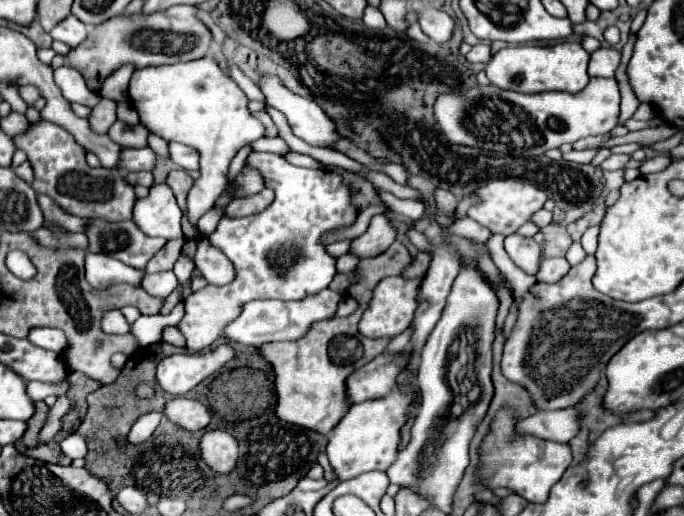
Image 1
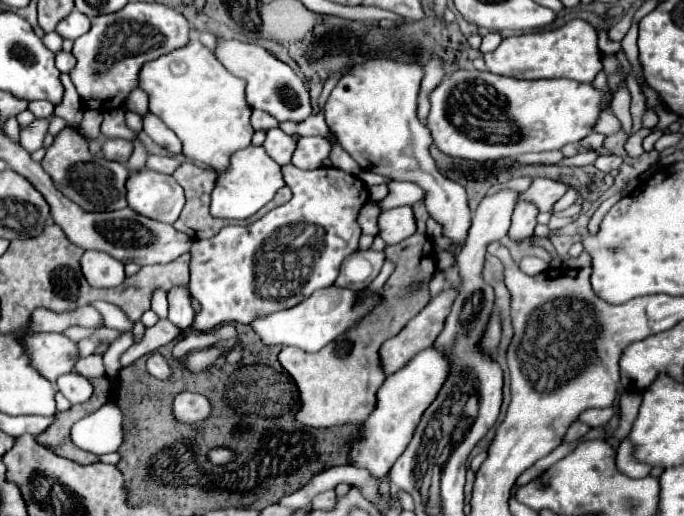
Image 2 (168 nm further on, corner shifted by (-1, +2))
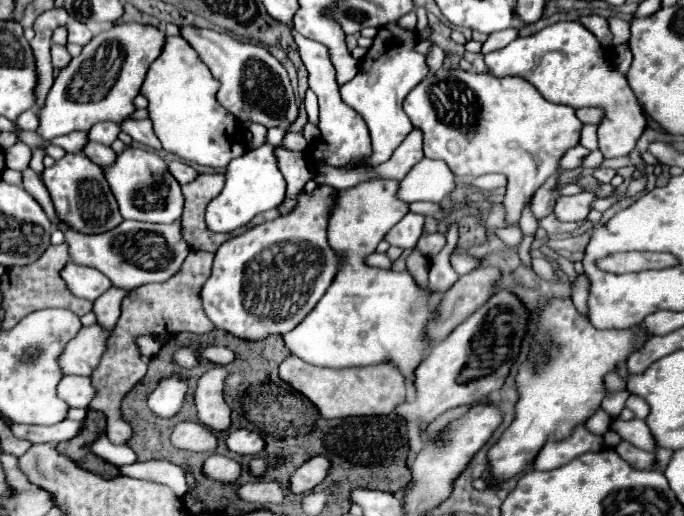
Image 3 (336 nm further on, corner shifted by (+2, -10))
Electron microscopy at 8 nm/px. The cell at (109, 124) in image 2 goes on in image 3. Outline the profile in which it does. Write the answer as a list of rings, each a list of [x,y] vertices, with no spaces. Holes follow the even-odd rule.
[[[100,122],[94,124],[92,130],[88,130],[88,140],[110,146],[118,138],[118,134],[120,134],[120,126],[116,122]]]

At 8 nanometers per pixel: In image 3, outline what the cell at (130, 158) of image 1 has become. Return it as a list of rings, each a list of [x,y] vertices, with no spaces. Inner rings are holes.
[[[88,142],[84,148],[82,148],[84,156],[90,158],[94,164],[98,166],[110,166],[116,158],[116,152],[104,144],[96,144],[96,142]]]

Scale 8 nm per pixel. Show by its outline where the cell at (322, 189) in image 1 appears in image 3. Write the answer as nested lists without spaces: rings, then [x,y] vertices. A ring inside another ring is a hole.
[[[318,186],[314,194],[302,194],[290,214],[282,214],[272,222],[254,226],[244,234],[226,240],[218,248],[212,274],[200,292],[204,312],[216,324],[216,328],[244,340],[264,340],[272,334],[286,334],[294,330],[308,316],[308,312],[318,304],[318,300],[332,284],[340,264],[340,258],[334,254],[326,240],[328,214],[334,200],[336,190],[330,186]]]

